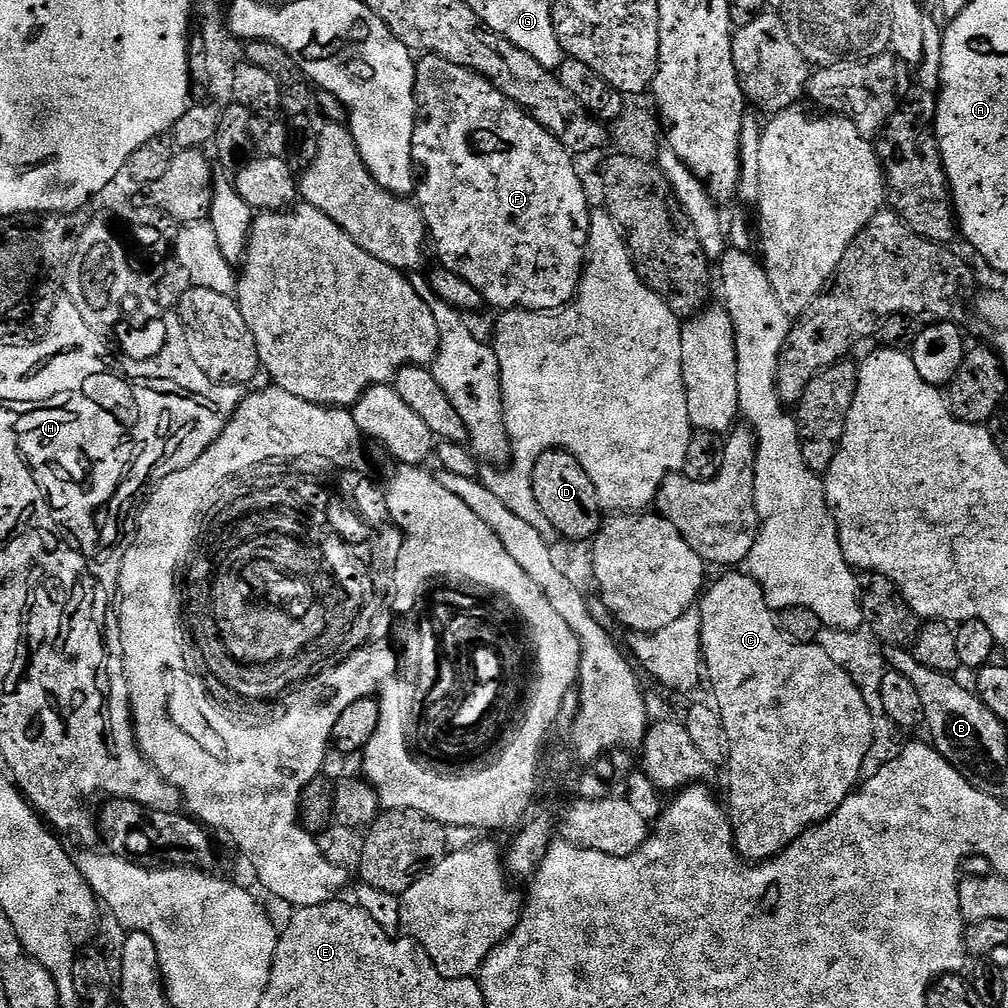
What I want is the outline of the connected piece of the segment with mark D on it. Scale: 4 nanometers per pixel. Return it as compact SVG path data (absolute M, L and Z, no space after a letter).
M557 450L542 454L533 472L533 490L537 505L565 541L591 540L600 531L600 495L596 492L590 474L569 452Z

